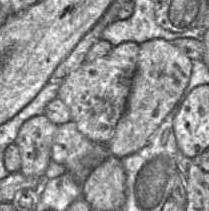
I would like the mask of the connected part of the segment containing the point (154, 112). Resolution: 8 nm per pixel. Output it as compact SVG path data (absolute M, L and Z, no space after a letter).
M152 39L140 45L138 62L124 113L106 143L111 155L121 159L143 148L164 118L174 109L189 84L193 61L172 42Z

